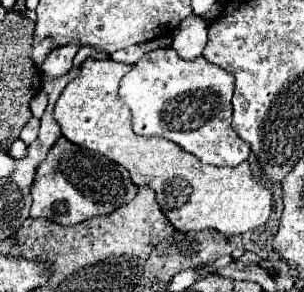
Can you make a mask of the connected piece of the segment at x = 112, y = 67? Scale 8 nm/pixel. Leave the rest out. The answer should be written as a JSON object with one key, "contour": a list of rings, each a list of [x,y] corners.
{"contour":[[[87,59],[81,67],[81,73],[77,79],[73,79],[65,89],[63,95],[59,97],[57,105],[55,105],[55,119],[63,131],[63,135],[79,145],[85,147],[89,151],[107,155],[111,161],[123,165],[129,173],[133,183],[147,185],[155,191],[157,195],[157,203],[161,207],[161,211],[167,215],[167,219],[175,225],[177,231],[203,231],[203,229],[217,229],[219,233],[225,235],[239,235],[245,233],[249,229],[257,229],[261,225],[267,223],[271,209],[273,209],[273,193],[271,189],[267,189],[253,173],[247,161],[243,161],[237,167],[215,167],[215,165],[205,165],[201,163],[195,155],[183,151],[177,143],[153,135],[153,137],[143,137],[133,133],[131,129],[131,111],[127,109],[127,105],[121,101],[119,97],[119,81],[123,79],[125,73],[131,71],[131,65],[125,63],[117,63],[113,59]]]}

